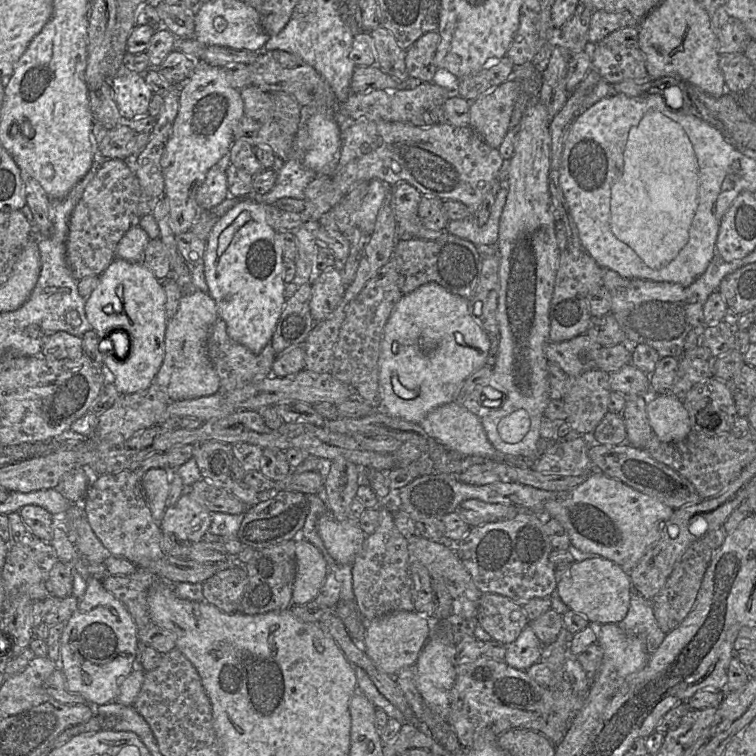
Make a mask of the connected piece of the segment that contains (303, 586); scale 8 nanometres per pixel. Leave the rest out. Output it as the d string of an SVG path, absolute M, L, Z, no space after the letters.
M302 536L295 540L296 575L292 604L304 605L314 601L328 574L327 562L318 548Z

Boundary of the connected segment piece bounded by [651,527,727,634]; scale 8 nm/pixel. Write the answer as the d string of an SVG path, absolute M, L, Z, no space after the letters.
M721 527L694 541L677 560L665 584L651 601L655 620L665 634L676 628L691 611L707 566L715 551L723 544L726 536L727 533Z

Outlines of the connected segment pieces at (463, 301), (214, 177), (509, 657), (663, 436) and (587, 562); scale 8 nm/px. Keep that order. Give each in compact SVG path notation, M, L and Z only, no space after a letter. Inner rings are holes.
M435 282L426 283L402 295L385 324L380 343L378 381L381 410L392 417L421 423L430 411L455 400L461 384L486 365L489 347L487 333L475 321L475 315L469 313L469 299L450 293ZM423 339L434 341L435 348L431 352L422 351Z
M216 164L208 170L204 182L198 188L196 202L200 209L210 210L228 196L226 170L221 170Z
M528 625L512 643L506 645L504 662L518 670L526 671L543 660L543 647L539 638Z
M671 393L648 397L646 406L649 424L662 442L683 440L691 431L691 424L683 401Z
M577 555L567 573L557 580L556 592L569 610L582 614L590 625L619 624L629 610L631 579L629 572L611 560Z

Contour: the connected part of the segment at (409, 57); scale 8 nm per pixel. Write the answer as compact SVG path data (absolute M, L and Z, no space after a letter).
M427 32L405 51L406 70L411 80L423 83L433 81L438 70L434 57L439 42L438 32Z

